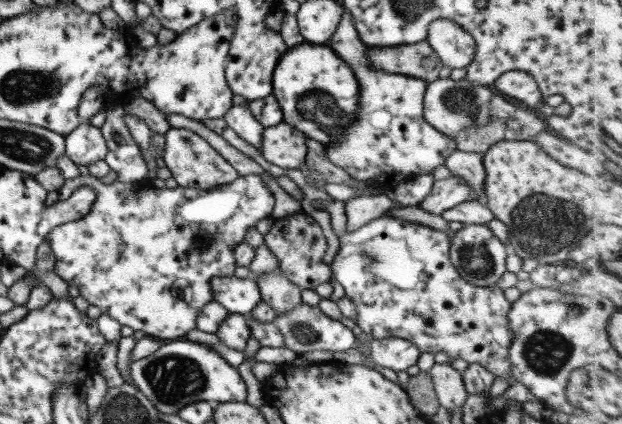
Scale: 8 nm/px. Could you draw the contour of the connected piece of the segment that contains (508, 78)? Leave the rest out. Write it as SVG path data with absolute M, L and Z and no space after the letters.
M506 71L494 81L494 85L503 95L525 103L529 108L538 106L545 99L535 78L527 72Z

